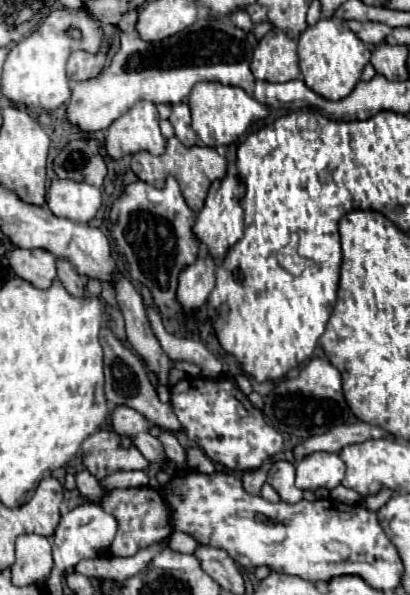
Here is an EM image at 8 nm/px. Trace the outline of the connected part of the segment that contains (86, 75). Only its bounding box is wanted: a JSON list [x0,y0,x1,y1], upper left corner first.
[68,39,108,81]

